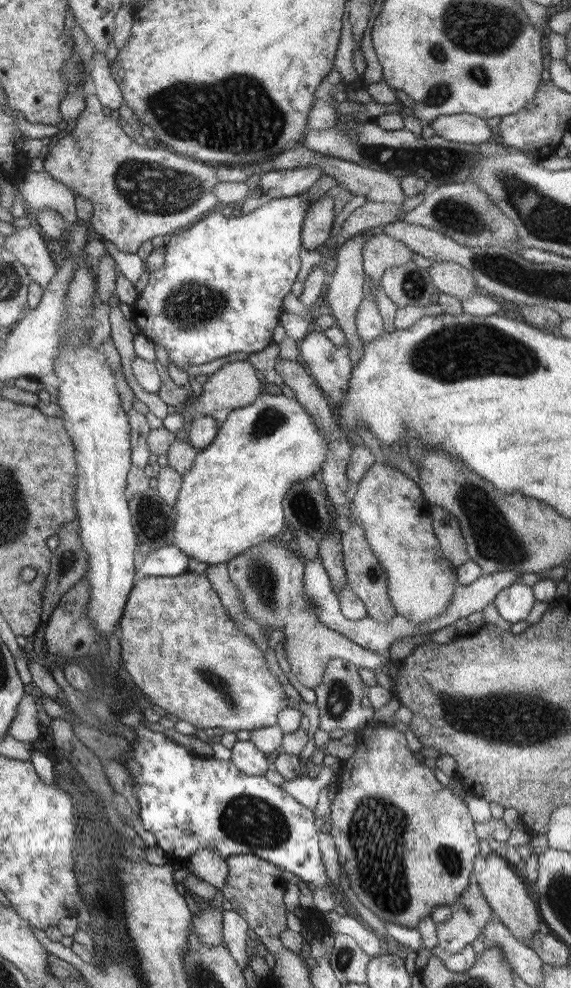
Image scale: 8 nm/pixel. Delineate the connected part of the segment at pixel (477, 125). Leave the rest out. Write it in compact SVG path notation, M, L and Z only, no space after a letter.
M467 113L439 115L429 125L439 139L459 144L481 144L492 132L485 119Z

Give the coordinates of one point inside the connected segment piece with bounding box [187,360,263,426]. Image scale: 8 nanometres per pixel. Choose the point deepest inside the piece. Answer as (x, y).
(234, 385)

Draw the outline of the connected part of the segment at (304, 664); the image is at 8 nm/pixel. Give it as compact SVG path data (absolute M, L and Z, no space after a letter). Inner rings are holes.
M271 540L253 546L245 553L226 562L231 582L242 596L245 617L251 618L264 634L272 630L283 630L283 644L290 671L305 687L312 690L321 680L324 666L329 659L343 659L358 669L375 670L389 660L389 656L362 648L348 638L329 630L317 621L313 607L302 594L303 560L294 556L296 552L271 544Z

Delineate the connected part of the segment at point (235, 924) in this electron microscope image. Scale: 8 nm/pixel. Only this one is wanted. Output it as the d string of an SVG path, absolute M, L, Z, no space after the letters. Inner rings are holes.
M221 910L223 946L237 966L244 970L248 964L245 954L245 940L247 940L248 924L234 910Z

